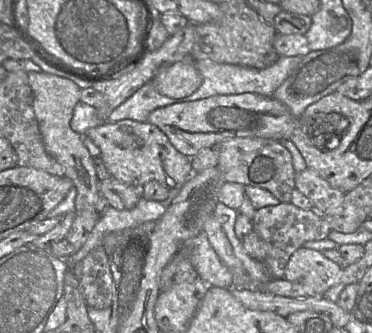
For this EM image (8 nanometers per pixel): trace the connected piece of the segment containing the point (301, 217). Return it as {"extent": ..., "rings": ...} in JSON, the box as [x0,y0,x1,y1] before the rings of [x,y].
{"extent":[252,202,331,279],"rings":[[[280,202],[275,206],[267,206],[256,210],[252,219],[253,231],[263,241],[266,256],[263,260],[270,279],[282,279],[291,255],[308,241],[326,239],[331,229],[324,216],[314,209],[304,210],[292,203]]]}

